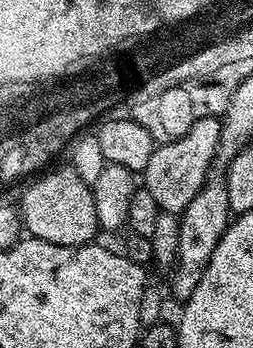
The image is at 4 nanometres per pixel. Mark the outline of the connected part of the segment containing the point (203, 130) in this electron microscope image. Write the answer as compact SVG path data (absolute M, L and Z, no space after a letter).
M220 117L204 118L191 124L188 132L179 140L162 142L154 149L151 164L147 164L143 172L143 186L151 192L151 196L155 196L155 204L159 204L162 211L180 216L187 204L191 204L191 200L195 200L195 196L199 196L204 189L211 177L209 169L215 166L221 124Z

